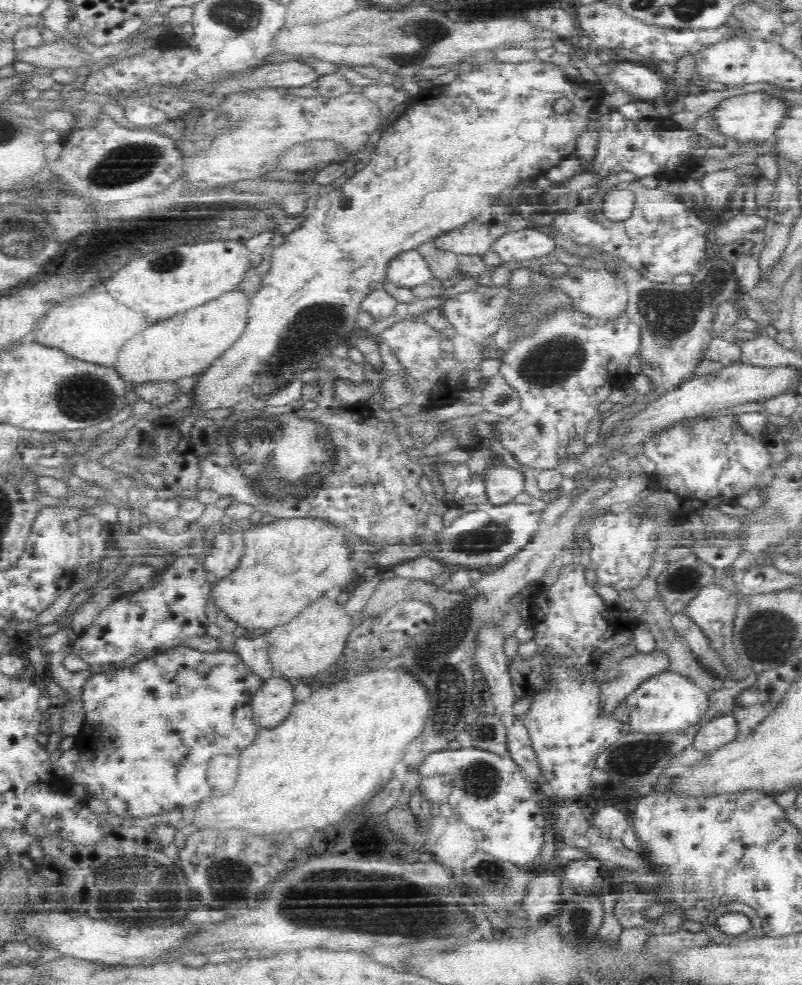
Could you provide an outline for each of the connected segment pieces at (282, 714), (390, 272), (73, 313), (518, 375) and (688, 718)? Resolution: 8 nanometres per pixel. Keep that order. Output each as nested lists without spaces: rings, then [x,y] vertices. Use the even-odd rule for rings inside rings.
[[[272,676],[253,694],[250,703],[253,719],[260,728],[276,726],[290,714],[299,697],[300,689],[295,683]]]
[[[416,250],[396,256],[388,265],[383,286],[393,284],[398,288],[414,289],[434,278],[426,259]]]
[[[88,294],[80,300],[70,300],[68,304],[56,308],[40,322],[40,328],[32,332],[28,342],[42,344],[46,348],[56,348],[70,358],[82,360],[88,364],[97,364],[106,368],[116,366],[116,354],[120,352],[122,344],[140,334],[146,328],[144,316],[138,312],[128,310],[126,306],[118,304],[110,294]]]
[[[577,309],[570,310],[568,314],[560,312],[560,314],[554,314],[548,322],[540,324],[538,326],[538,332],[530,338],[524,338],[520,342],[516,342],[516,346],[511,350],[508,350],[508,354],[504,354],[502,358],[502,368],[500,368],[500,374],[506,379],[506,382],[516,391],[516,394],[521,400],[520,410],[505,419],[492,419],[494,437],[497,439],[497,449],[504,454],[516,466],[522,468],[529,475],[536,471],[553,470],[558,469],[565,460],[567,451],[570,446],[578,440],[583,440],[586,437],[590,424],[605,415],[607,409],[613,407],[616,402],[610,398],[610,392],[606,390],[596,390],[595,388],[602,388],[602,386],[610,386],[610,388],[618,388],[618,384],[622,382],[622,376],[628,374],[628,366],[631,363],[637,362],[638,352],[640,346],[639,330],[637,326],[634,326],[625,316],[622,320],[614,320],[613,322],[597,322],[597,320],[590,320],[585,316],[582,316]]]
[[[666,670],[643,680],[625,696],[622,715],[632,732],[680,734],[694,728],[698,722],[707,721],[704,714],[708,712],[709,695],[688,677]]]

